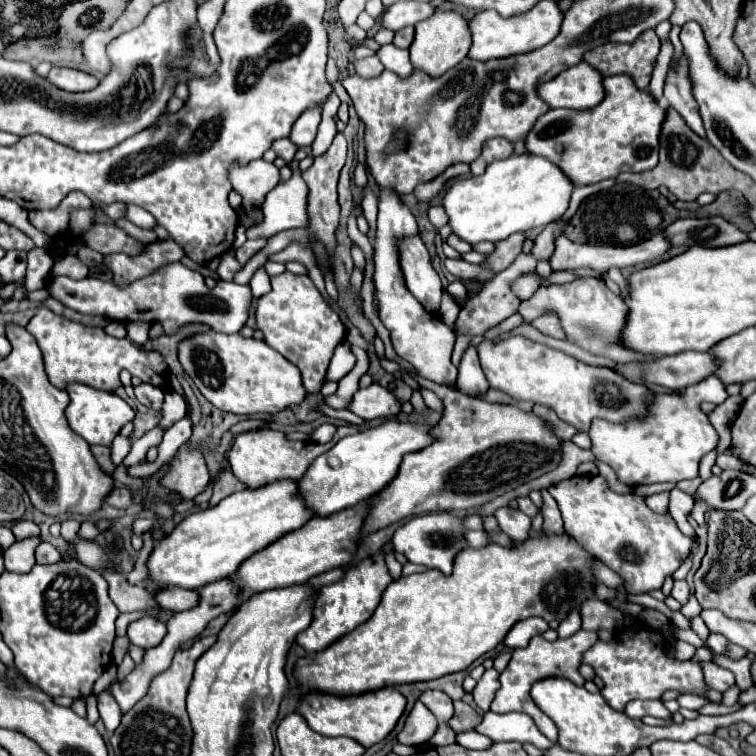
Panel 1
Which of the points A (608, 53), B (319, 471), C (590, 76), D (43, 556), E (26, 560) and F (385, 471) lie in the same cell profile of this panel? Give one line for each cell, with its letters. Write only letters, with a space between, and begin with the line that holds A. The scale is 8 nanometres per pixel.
A
B F
C
D
E

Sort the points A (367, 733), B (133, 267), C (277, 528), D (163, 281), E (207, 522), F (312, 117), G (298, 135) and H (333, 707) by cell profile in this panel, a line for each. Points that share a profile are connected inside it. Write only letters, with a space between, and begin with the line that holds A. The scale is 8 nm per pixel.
A H
B
C E
D
F G

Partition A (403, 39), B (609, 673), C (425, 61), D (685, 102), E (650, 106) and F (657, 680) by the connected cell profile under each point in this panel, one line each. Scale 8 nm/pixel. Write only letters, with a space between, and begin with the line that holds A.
A
B F
C
D
E

